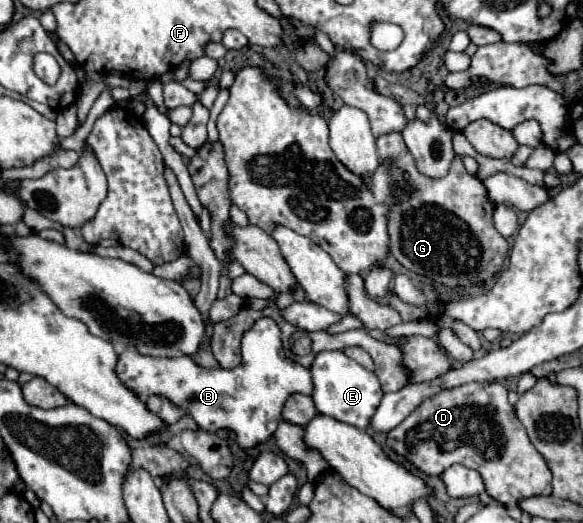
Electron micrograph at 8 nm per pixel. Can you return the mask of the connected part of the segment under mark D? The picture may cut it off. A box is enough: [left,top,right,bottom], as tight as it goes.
[387,381,551,507]

